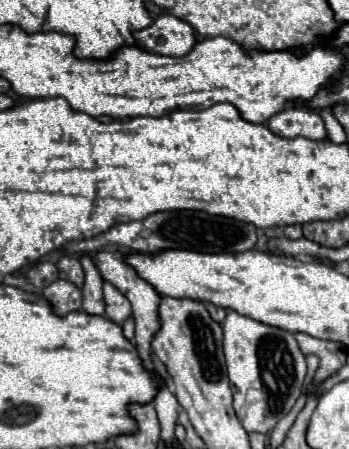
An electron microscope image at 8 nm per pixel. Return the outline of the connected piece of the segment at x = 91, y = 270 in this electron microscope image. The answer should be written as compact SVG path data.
M89 257L81 259L81 265L85 269L85 285L83 285L83 311L87 315L105 315L105 303L103 303L103 279L99 271L95 269L93 261Z

